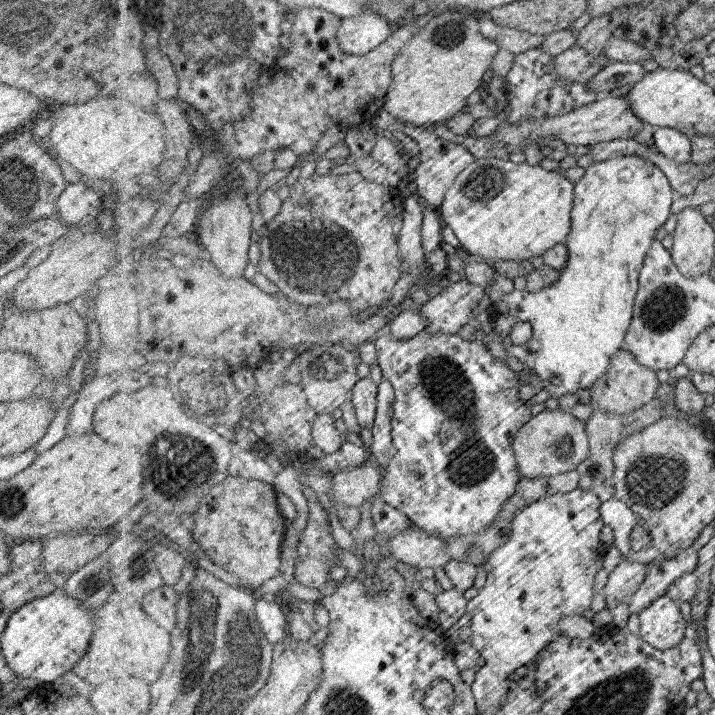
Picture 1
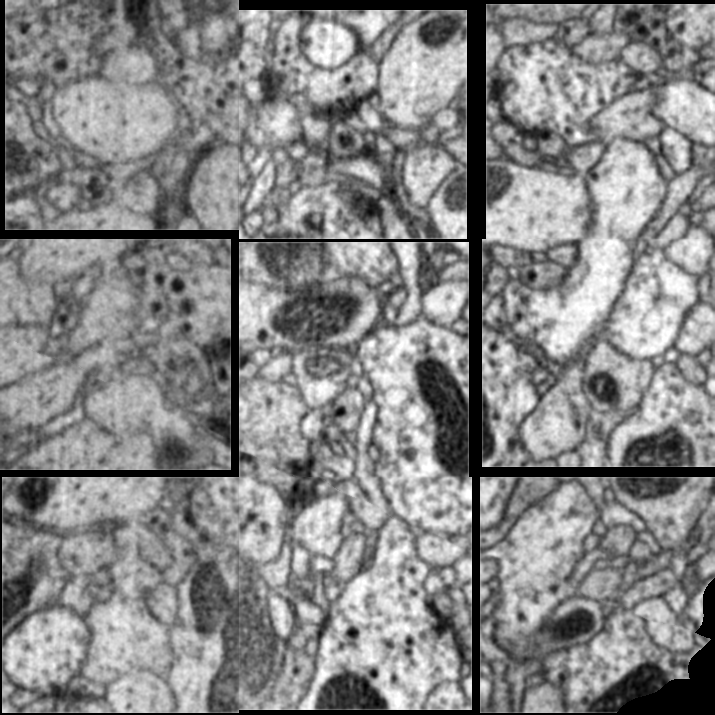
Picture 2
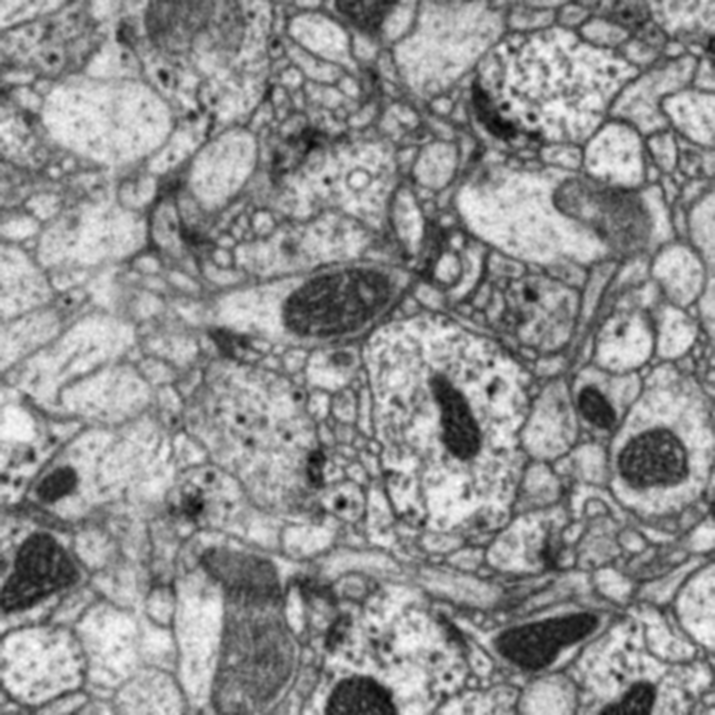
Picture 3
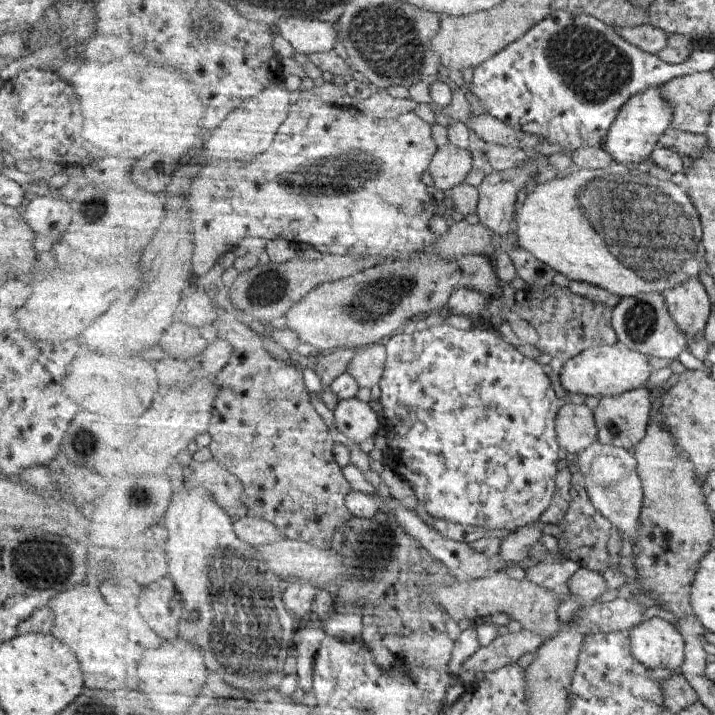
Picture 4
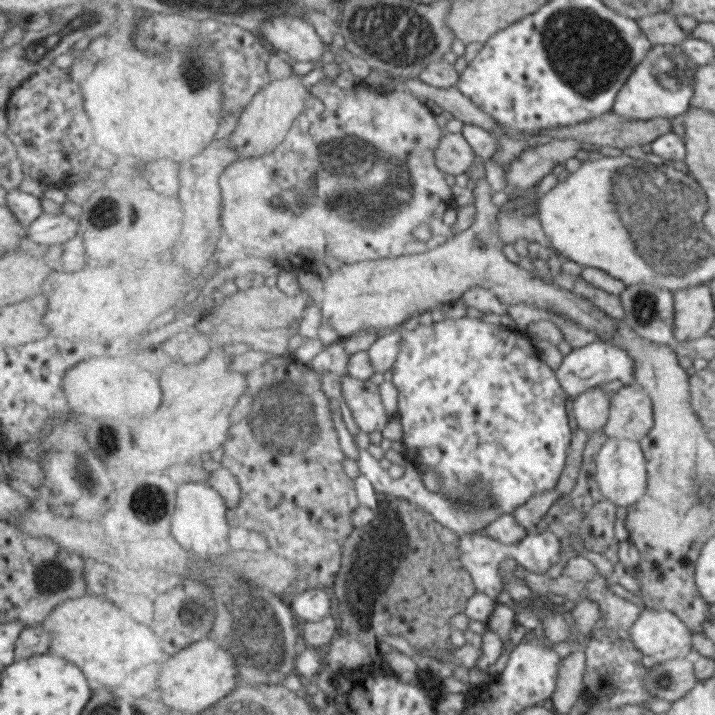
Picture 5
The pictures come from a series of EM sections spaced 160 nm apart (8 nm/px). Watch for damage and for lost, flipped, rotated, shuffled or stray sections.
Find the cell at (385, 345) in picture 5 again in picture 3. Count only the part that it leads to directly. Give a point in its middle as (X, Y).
(332, 369)

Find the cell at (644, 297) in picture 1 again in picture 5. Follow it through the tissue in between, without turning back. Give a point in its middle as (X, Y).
(599, 362)

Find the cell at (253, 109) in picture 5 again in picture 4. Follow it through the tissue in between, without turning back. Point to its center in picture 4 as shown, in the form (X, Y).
(252, 130)

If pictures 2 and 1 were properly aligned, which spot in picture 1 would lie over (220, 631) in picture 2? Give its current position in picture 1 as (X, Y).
(210, 630)

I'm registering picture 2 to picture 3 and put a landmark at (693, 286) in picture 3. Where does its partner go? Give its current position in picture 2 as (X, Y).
(702, 277)

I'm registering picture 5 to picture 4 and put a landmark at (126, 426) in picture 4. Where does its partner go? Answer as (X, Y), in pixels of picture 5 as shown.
(127, 439)

